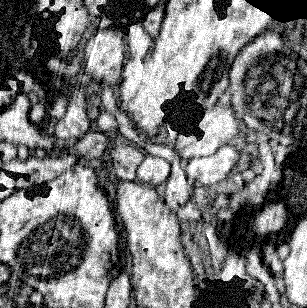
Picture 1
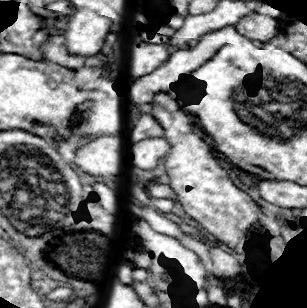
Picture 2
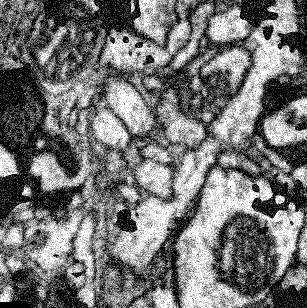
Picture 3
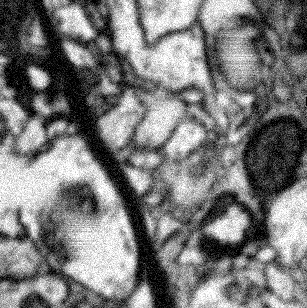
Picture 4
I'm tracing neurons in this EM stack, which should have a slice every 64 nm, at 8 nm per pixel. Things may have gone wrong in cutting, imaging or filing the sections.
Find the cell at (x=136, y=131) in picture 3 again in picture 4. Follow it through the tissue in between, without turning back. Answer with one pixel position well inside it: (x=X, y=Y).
(x=155, y=127)

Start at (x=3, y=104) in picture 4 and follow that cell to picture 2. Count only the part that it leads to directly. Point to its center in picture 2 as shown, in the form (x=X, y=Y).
(x=180, y=0)

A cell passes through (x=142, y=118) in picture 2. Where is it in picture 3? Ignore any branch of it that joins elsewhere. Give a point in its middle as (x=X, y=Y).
(x=151, y=151)

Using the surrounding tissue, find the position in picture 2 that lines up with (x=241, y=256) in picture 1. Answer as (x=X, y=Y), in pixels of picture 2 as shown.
(x=139, y=240)

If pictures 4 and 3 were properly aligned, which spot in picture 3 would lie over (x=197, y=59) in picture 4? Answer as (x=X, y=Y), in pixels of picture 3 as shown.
(x=109, y=48)

